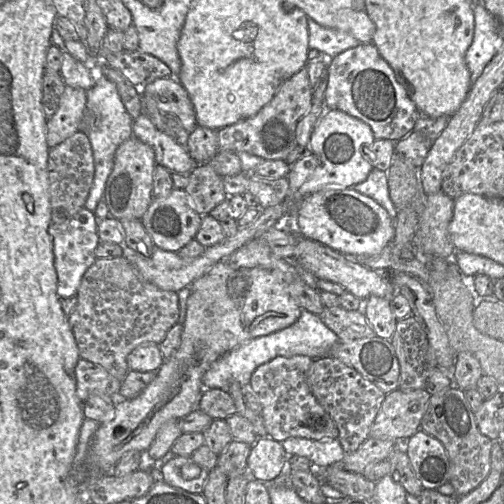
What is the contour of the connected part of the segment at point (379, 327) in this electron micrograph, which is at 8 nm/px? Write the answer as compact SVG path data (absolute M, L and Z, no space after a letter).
M370 296L365 300L364 312L376 336L391 340L398 320L390 308L390 299Z

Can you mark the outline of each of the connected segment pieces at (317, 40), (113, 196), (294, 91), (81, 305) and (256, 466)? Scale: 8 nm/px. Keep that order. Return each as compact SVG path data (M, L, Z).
M308 17L309 49L321 52L324 58L333 60L340 53L357 47L360 42L350 34L323 27Z
M132 136L116 150L114 166L108 177L104 191L104 200L110 216L121 219L139 219L147 211L153 196L154 170L156 167L153 148Z
M304 67L282 82L272 100L256 115L218 130L219 151L247 152L265 160L286 160L295 147L297 124L311 108L313 89Z
M124 257L96 259L85 272L77 293L78 302L74 311L68 316L80 358L97 363L112 376L123 381L129 371L128 355L143 343L160 344L169 329L179 319L178 293L158 288L145 280L138 270Z
M268 436L258 438L252 445L247 466L250 477L264 483L272 481L282 472L289 474L287 454L282 444Z

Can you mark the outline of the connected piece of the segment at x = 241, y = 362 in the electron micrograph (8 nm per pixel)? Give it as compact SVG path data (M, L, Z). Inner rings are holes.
M302 309L300 318L291 326L246 341L216 360L202 378L203 390L221 389L228 392L230 384L234 381L239 382L243 387L249 387L251 376L260 365L276 357L304 355L313 360L328 357L339 342L337 335L321 321L318 315Z

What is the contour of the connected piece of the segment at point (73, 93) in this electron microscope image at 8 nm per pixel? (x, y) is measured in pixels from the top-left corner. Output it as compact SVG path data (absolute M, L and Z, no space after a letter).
M71 86L65 87L58 110L47 121L46 141L49 148L79 131L86 106L87 91Z

